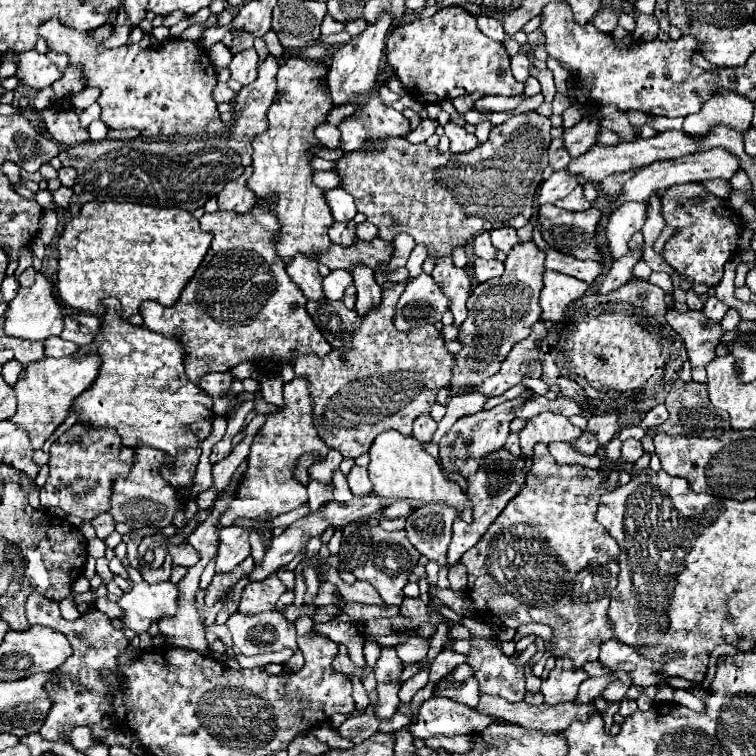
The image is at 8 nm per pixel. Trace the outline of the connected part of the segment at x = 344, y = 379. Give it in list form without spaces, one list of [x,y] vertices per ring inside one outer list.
[[[406,281],[396,283],[392,289],[384,289],[384,299],[380,299],[380,307],[372,307],[368,315],[362,317],[360,327],[352,339],[352,347],[342,351],[330,351],[324,357],[318,355],[298,355],[294,363],[296,375],[304,375],[310,379],[310,395],[314,399],[314,425],[318,435],[328,443],[328,447],[338,449],[344,457],[360,457],[368,453],[376,435],[388,429],[396,429],[404,435],[412,433],[412,421],[420,413],[428,413],[432,403],[436,401],[436,391],[440,387],[448,387],[450,369],[452,369],[452,353],[444,347],[444,337],[434,325],[414,327],[412,331],[398,331],[392,323],[396,304],[400,293],[404,291]]]

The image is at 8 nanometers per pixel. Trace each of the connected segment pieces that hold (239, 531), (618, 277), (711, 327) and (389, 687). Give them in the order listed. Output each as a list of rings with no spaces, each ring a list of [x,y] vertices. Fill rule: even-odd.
[[[248,521],[244,525],[232,525],[224,527],[220,531],[220,549],[216,555],[216,573],[228,573],[238,563],[242,563],[250,555],[250,543],[248,543],[248,529],[262,529],[266,543],[270,541],[270,531],[260,521]]]
[[[630,251],[628,255],[624,255],[622,259],[614,261],[612,267],[610,267],[610,271],[606,273],[604,281],[600,283],[598,293],[600,293],[600,295],[608,295],[610,291],[616,291],[616,289],[622,287],[624,283],[628,283],[630,277],[632,277],[632,267],[634,267],[638,261],[640,261],[640,253],[632,253],[632,251]]]
[[[676,309],[666,311],[668,325],[682,337],[688,359],[692,365],[692,379],[706,383],[706,365],[716,357],[714,349],[722,335],[722,327],[710,321],[702,311],[680,313]]]
[[[380,647],[380,657],[374,665],[376,675],[376,691],[378,691],[378,703],[376,703],[376,717],[378,719],[390,719],[396,713],[396,707],[400,703],[398,691],[402,687],[402,671],[404,663],[396,653],[396,647]]]

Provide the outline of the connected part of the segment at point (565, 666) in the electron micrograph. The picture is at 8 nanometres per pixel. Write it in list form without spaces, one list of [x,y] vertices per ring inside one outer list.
[[[556,659],[554,669],[550,671],[548,679],[542,683],[542,695],[546,705],[560,705],[576,699],[578,685],[586,679],[588,675],[582,669],[574,669],[570,659]]]

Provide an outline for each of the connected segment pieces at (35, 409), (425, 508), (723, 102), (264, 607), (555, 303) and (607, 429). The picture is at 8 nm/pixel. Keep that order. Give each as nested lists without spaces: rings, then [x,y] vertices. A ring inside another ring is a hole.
[[[86,355],[80,359],[44,357],[24,367],[24,377],[20,379],[20,383],[14,385],[16,391],[20,391],[20,397],[18,397],[16,415],[12,415],[10,421],[30,435],[30,443],[34,449],[42,449],[44,441],[68,417],[72,399],[92,385],[92,381],[98,375],[98,369],[100,369],[98,355]]]
[[[428,503],[412,511],[406,519],[406,535],[410,543],[428,559],[446,565],[446,549],[452,535],[452,521],[456,511],[442,507],[442,503]]]
[[[724,89],[720,91],[720,95],[708,99],[708,103],[704,103],[698,113],[692,113],[684,119],[684,133],[700,137],[706,135],[718,123],[726,123],[732,129],[742,131],[750,127],[752,111],[754,105],[748,103],[748,99]]]
[[[276,573],[268,575],[268,579],[262,579],[262,583],[248,583],[242,591],[242,599],[238,605],[240,613],[262,613],[274,609],[278,597],[286,591],[284,583],[278,579]]]
[[[544,271],[544,289],[540,293],[542,319],[544,321],[560,321],[564,309],[580,299],[586,293],[588,285],[580,279],[568,277],[558,271]]]
[[[614,413],[612,415],[594,415],[594,417],[590,417],[586,431],[592,433],[592,435],[596,435],[596,439],[598,439],[600,445],[606,445],[618,433],[616,419],[618,417]]]

